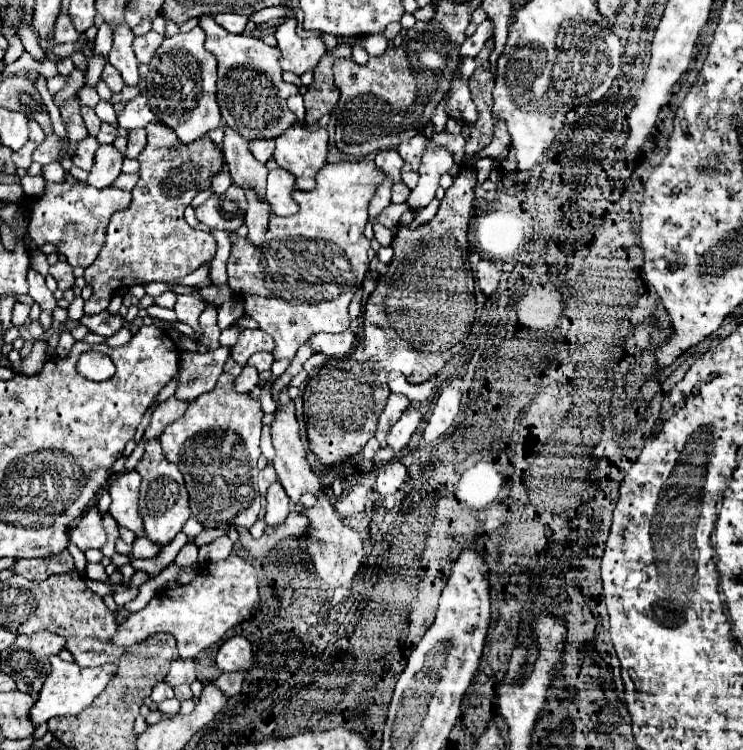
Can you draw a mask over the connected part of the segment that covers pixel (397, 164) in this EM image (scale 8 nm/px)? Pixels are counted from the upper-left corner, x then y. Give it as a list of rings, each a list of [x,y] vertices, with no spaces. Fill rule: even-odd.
[[[397,149],[379,151],[379,153],[375,155],[375,163],[379,165],[379,169],[385,171],[385,175],[389,175],[389,177],[393,179],[393,183],[399,183],[399,181],[401,181],[399,173],[401,173],[401,167],[403,167],[405,161],[403,161],[403,157],[399,155]]]

